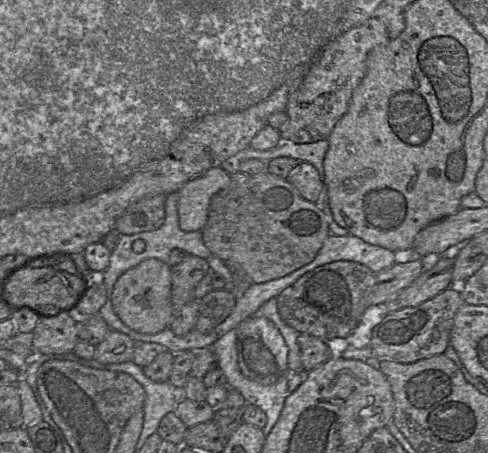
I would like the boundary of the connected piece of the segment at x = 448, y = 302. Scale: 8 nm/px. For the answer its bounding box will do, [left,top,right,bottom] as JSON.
[370,286,464,363]

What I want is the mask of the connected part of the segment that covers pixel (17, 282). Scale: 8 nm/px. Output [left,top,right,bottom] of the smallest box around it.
[4,266,87,310]

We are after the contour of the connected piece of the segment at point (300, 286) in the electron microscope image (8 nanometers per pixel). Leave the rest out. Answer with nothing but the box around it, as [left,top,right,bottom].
[276,261,373,341]

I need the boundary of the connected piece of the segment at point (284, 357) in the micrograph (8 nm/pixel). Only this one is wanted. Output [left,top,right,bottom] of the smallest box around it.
[235,315,288,385]

